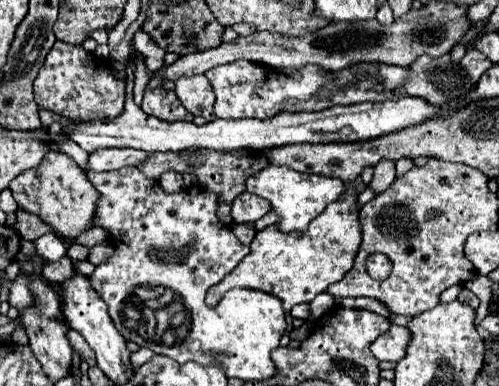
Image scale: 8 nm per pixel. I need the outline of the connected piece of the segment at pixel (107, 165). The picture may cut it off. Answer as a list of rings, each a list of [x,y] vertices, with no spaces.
[[[105,149],[105,151],[93,151],[87,159],[87,167],[93,171],[113,171],[127,165],[141,165],[147,161],[149,155],[145,151],[117,151],[117,149]]]

